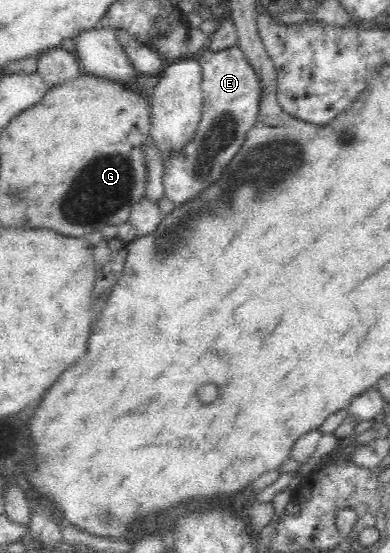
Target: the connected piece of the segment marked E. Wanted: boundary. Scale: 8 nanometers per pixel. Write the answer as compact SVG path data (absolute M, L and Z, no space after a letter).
M239 48L207 51L199 58L199 64L202 68L201 86L204 98L199 128L195 132L195 138L185 146L183 154L163 162L165 194L177 207L183 207L183 204L195 200L219 180L224 168L241 150L247 139L247 132L256 123L267 88L263 77Z

